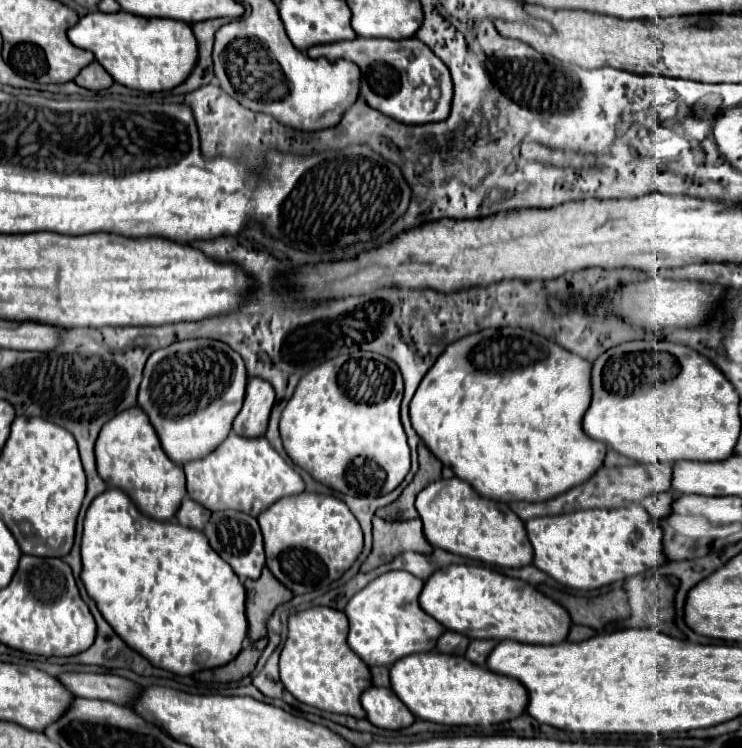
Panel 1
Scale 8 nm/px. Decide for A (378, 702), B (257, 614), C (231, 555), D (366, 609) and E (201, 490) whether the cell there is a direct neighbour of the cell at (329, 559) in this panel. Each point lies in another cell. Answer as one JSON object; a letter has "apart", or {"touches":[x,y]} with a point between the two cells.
{"A":"apart","B":{"touches":[279,580]},"C":{"touches":[262,540]},"D":"apart","E":{"touches":[277,500]}}

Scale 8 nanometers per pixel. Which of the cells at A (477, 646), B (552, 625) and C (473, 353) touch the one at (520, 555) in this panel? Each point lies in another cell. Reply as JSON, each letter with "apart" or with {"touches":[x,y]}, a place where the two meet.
{"A":"apart","B":{"touches":[484,564]},"C":{"touches":[478,492]}}

